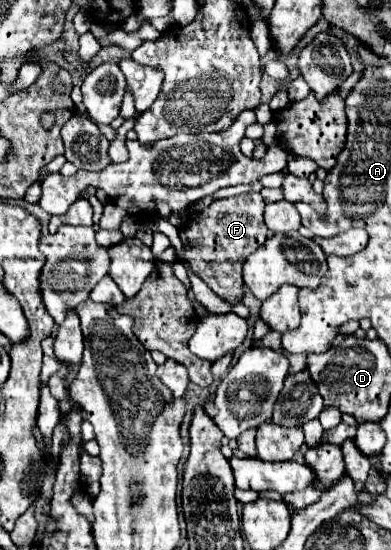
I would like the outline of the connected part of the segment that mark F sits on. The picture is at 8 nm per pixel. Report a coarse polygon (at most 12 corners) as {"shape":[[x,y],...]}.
{"shape":[[264,198],[214,200],[180,226],[182,260],[236,306],[266,242]]}

